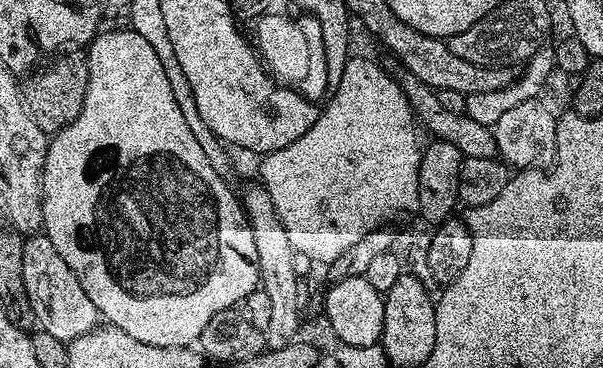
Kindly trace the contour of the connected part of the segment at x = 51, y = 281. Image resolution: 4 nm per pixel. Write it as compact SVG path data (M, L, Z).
M29 234L24 237L23 287L27 289L27 302L31 302L36 327L47 331L52 337L68 342L87 334L98 327L99 313L95 302L87 298L87 290L79 286L79 278L63 262L59 250L44 234Z

